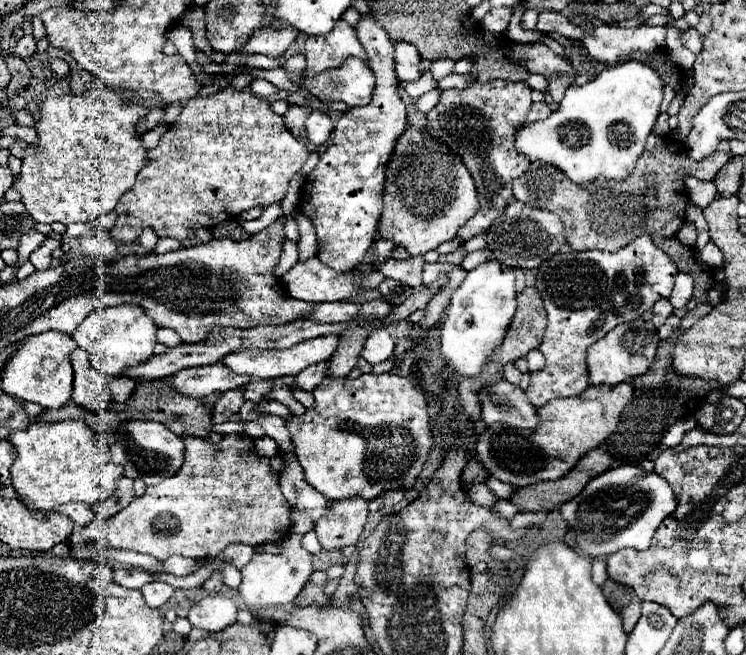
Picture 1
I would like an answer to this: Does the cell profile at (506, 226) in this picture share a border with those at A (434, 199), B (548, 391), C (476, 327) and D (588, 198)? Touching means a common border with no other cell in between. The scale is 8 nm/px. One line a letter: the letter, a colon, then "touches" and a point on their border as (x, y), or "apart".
A: apart
B: touches (548, 259)
C: touches (503, 264)
D: touches (547, 211)

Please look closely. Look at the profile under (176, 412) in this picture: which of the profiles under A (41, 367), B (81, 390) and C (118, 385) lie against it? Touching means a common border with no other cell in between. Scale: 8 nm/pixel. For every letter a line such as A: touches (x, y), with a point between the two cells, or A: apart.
A: touches (58, 407)
B: touches (88, 409)
C: touches (127, 398)

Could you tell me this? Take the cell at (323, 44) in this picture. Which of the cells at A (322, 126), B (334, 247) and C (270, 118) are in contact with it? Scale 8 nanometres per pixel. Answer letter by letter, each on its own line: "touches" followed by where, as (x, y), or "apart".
A: apart
B: touches (360, 43)
C: apart

